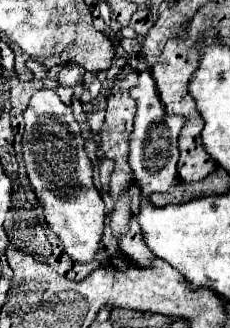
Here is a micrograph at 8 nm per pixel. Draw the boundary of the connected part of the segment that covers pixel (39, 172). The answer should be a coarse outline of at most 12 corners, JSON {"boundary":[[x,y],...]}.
{"boundary":[[38,89],[22,155],[74,261],[100,249],[106,205],[72,109]]}

